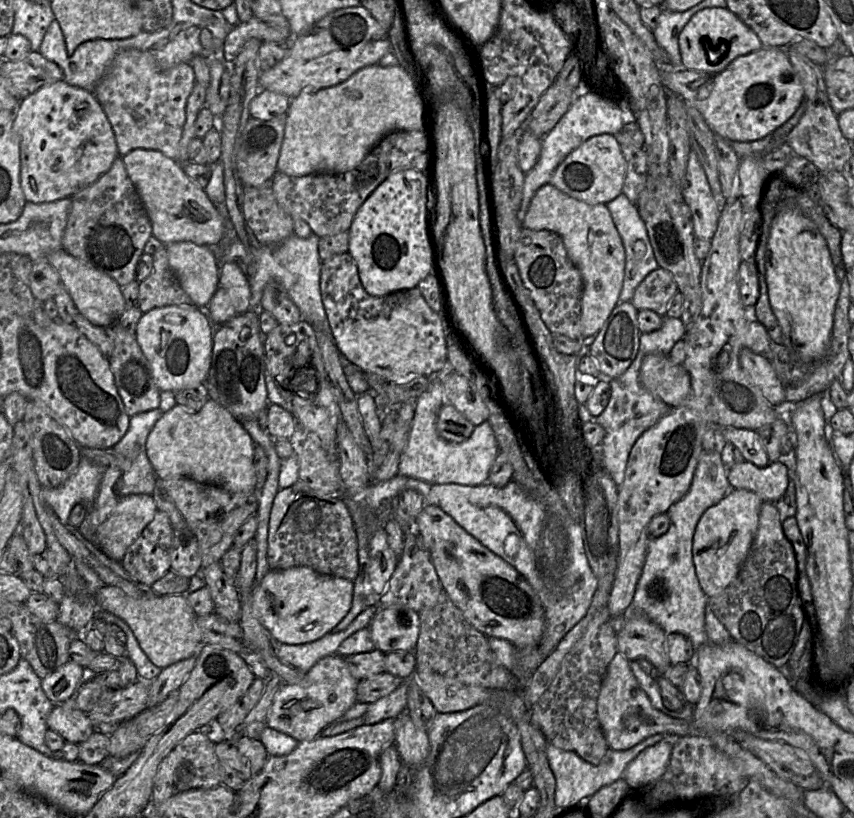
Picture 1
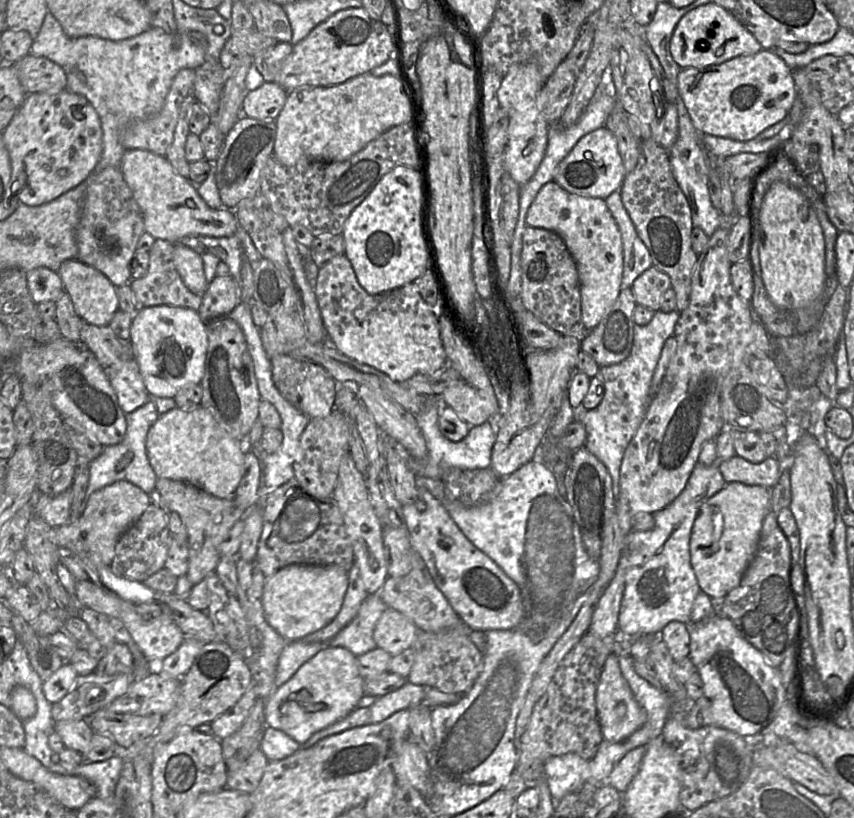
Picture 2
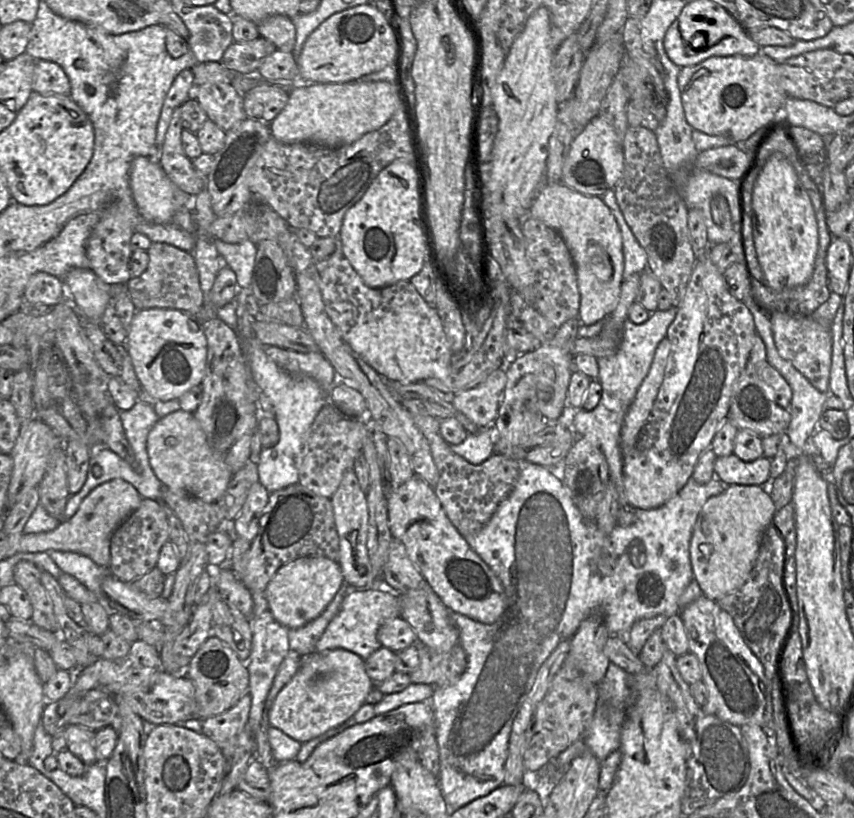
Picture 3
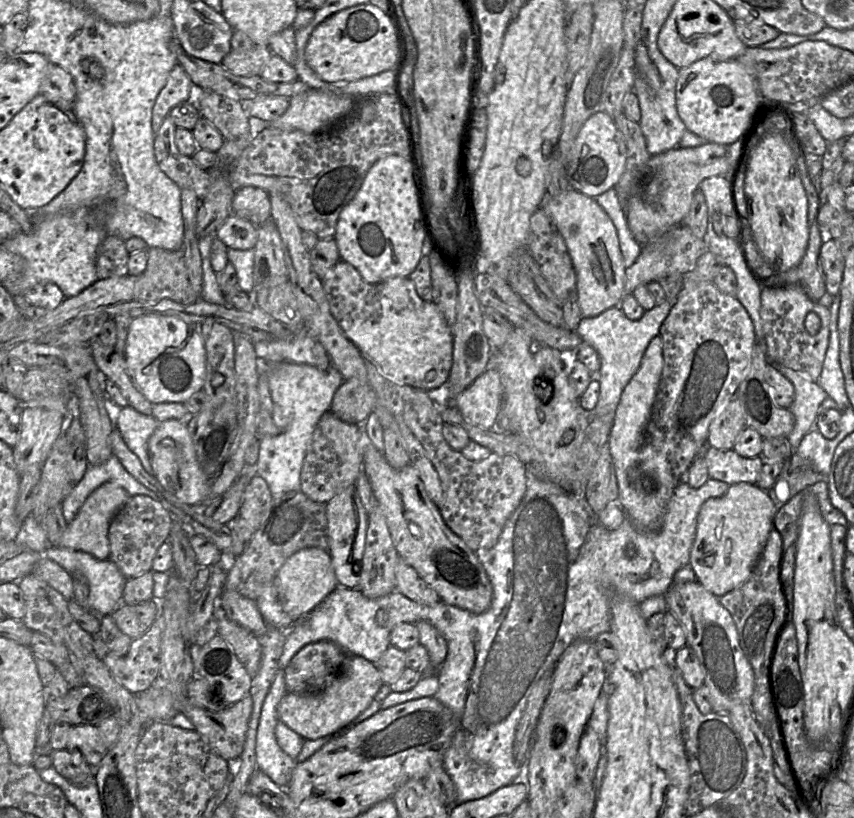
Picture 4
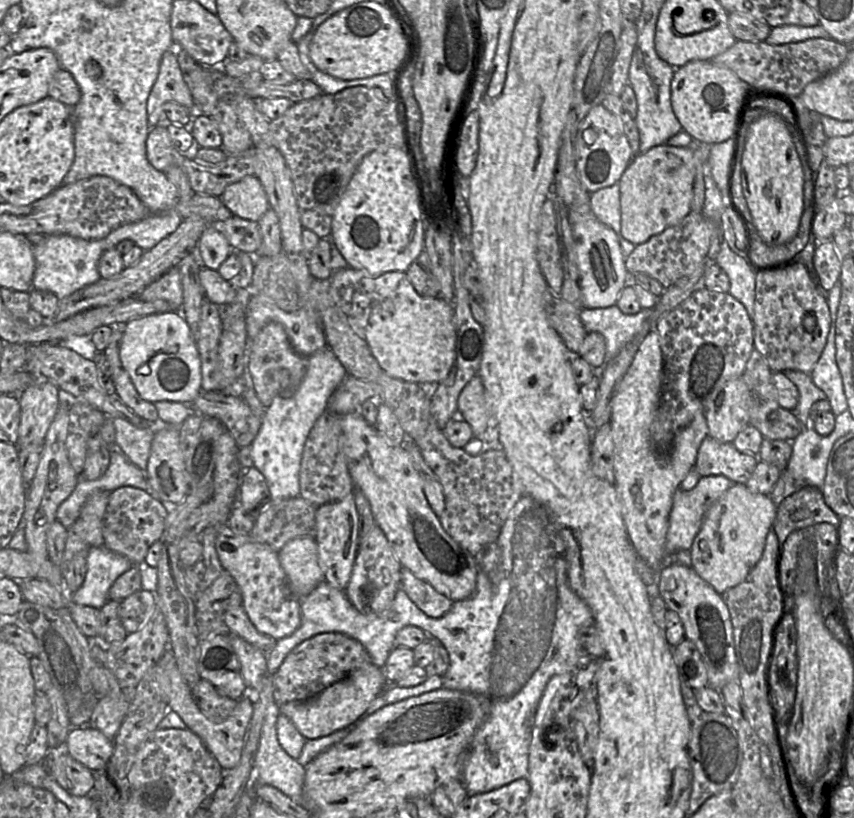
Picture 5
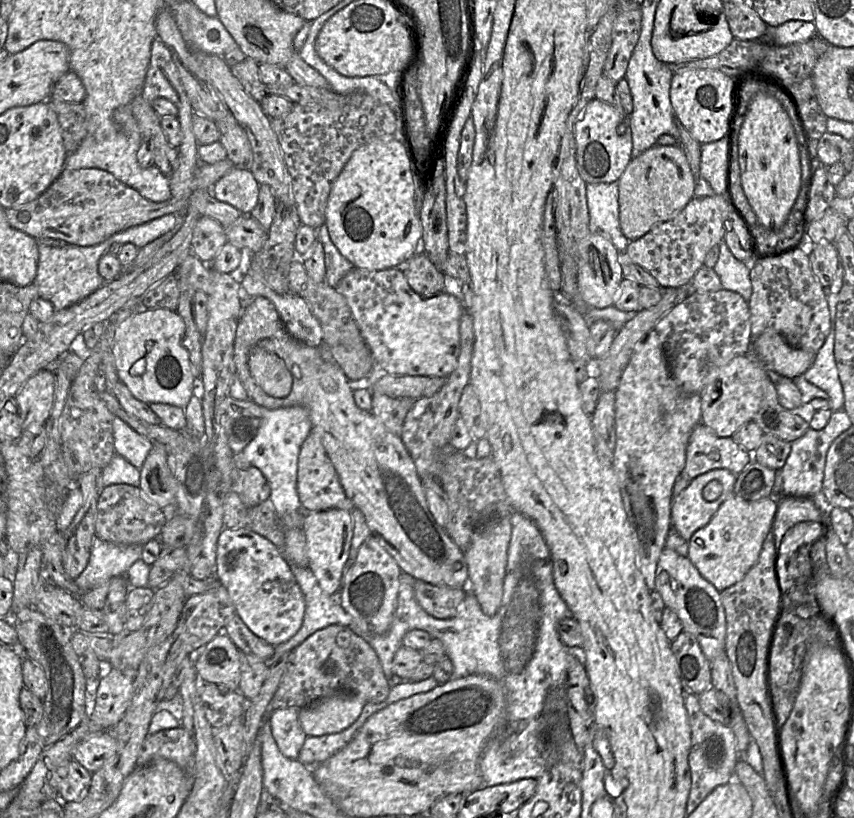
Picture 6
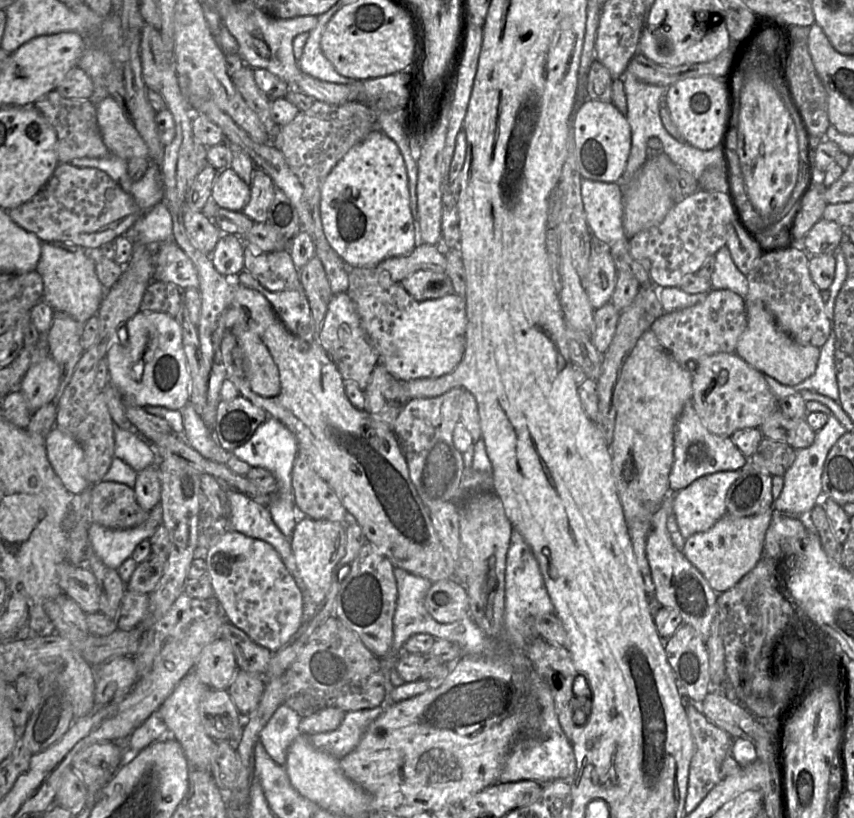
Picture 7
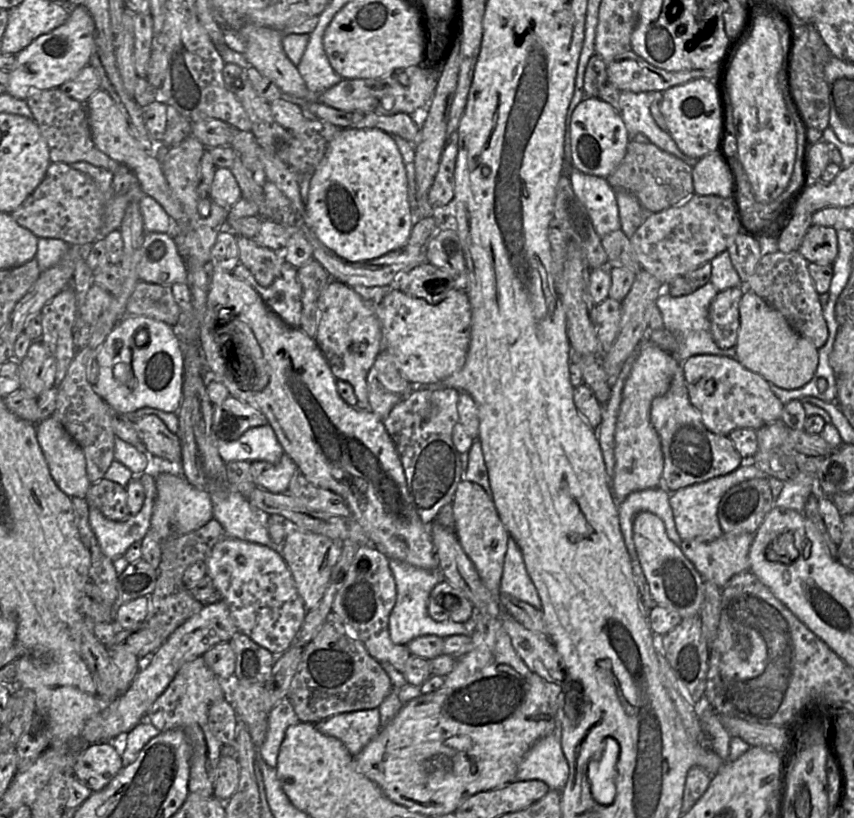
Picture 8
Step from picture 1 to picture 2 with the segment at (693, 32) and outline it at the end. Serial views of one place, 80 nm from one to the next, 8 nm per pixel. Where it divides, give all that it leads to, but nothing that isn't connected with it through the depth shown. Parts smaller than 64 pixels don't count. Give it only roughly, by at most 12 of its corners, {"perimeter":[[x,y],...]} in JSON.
{"perimeter":[[713,2],[679,20],[669,48],[681,68],[763,49]]}

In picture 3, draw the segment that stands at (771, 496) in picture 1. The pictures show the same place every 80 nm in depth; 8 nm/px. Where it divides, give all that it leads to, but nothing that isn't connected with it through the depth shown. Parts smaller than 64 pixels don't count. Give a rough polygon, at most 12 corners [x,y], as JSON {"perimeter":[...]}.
{"perimeter":[[717,457],[714,475],[726,486],[765,485],[771,459]]}

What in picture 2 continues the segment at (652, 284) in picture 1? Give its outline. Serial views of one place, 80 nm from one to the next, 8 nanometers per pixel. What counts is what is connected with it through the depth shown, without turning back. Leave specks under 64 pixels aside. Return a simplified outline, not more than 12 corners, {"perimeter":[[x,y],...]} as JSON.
{"perimeter":[[654,266],[632,285],[636,303],[655,312],[670,277]]}

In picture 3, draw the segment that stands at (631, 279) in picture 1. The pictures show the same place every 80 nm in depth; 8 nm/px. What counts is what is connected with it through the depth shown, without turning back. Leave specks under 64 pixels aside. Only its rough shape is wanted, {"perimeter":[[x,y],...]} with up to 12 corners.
{"perimeter":[[615,191],[601,198],[622,235],[623,280],[647,269],[647,254],[628,226]]}

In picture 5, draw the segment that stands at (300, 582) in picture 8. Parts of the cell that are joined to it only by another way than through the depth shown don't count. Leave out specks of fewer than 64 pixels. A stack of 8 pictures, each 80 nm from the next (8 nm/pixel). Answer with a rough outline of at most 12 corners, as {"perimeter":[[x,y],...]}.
{"perimeter":[[353,494],[315,512],[324,581],[344,590],[360,543]]}

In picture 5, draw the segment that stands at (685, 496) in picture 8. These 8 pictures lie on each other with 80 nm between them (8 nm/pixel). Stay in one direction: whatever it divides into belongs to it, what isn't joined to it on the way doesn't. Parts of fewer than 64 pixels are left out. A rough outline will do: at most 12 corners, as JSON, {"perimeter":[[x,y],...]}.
{"perimeter":[[702,476],[675,492],[667,554],[690,551],[707,510],[735,483]]}

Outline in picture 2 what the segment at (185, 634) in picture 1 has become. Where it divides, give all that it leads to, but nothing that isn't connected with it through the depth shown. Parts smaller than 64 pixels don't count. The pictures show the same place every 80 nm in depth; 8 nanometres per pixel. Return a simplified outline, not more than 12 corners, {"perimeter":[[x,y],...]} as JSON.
{"perimeter":[[90,580],[76,597],[118,618],[150,662],[174,653],[184,633],[159,607],[134,604]]}

